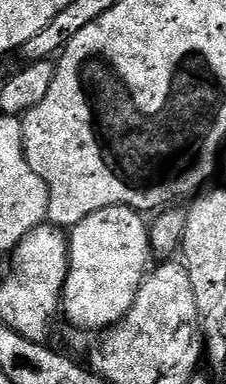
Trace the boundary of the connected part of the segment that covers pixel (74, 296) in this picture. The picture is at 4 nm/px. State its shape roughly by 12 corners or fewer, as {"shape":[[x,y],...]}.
{"shape":[[110,206],[70,227],[61,310],[102,332],[133,308],[149,222]]}

